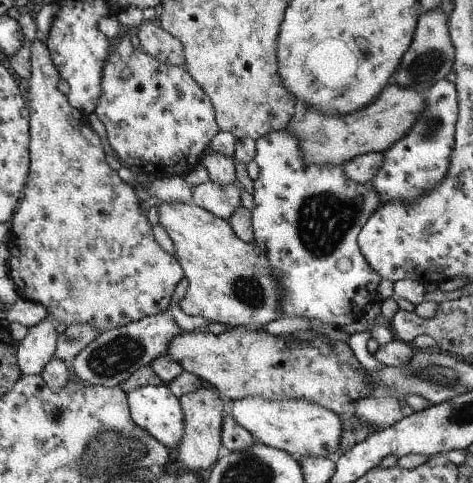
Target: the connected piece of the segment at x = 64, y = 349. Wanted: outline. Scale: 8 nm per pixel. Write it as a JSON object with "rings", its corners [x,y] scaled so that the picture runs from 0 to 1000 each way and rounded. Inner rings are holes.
{"rings":[[[195,669],[148,673],[135,689],[123,696],[116,735],[129,747],[148,754],[165,737],[165,731],[186,718],[207,694],[211,694],[211,685],[203,685]]]}

